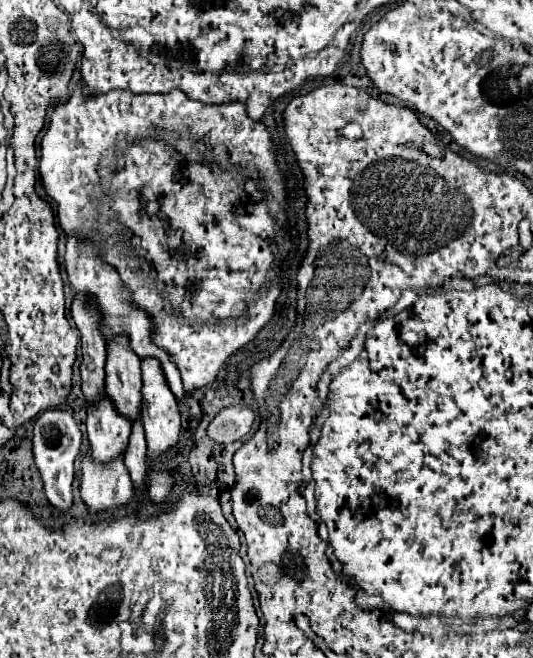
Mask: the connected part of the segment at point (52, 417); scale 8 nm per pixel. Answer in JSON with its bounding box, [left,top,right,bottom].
[34,409,82,513]

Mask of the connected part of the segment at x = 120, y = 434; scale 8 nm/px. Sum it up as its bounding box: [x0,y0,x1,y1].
[86,397,132,463]

